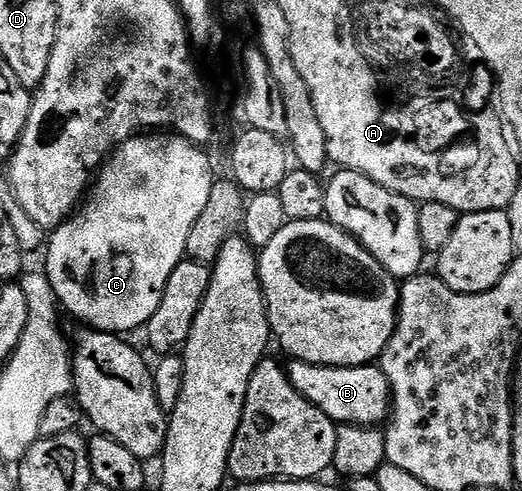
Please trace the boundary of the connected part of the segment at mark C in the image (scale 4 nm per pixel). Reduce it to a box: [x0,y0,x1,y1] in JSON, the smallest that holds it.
[48,135,214,335]

